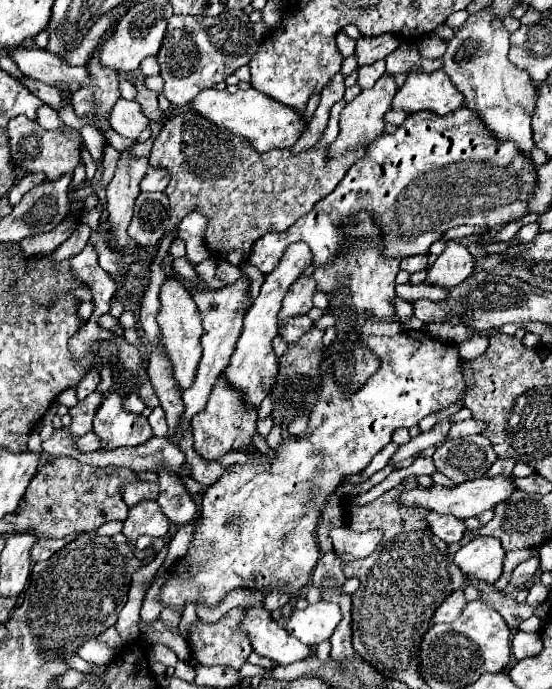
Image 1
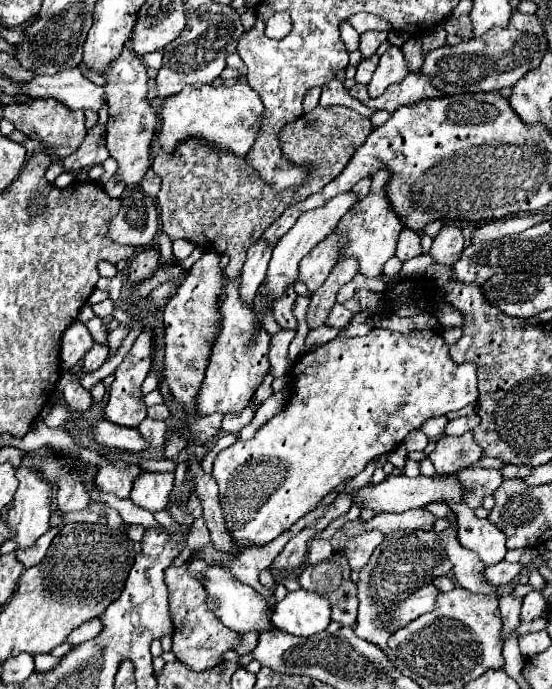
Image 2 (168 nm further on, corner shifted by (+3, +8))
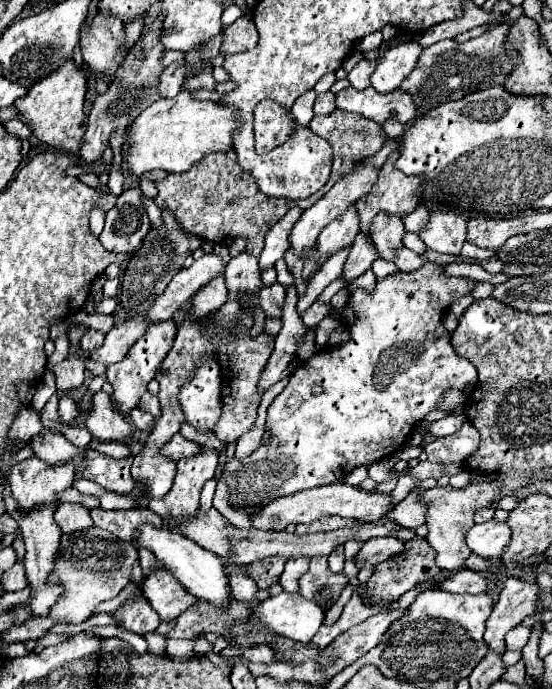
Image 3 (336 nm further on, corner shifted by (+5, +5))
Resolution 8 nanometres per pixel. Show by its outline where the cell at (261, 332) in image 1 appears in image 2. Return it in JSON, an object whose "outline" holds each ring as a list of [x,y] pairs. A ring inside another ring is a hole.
{"outline":[[[343,192],[339,196],[335,196],[333,200],[329,200],[327,204],[323,204],[321,208],[315,208],[311,212],[303,212],[303,216],[295,222],[295,226],[277,242],[275,250],[273,250],[273,258],[269,262],[269,270],[267,270],[267,302],[271,306],[273,298],[277,298],[289,284],[293,284],[299,276],[299,262],[301,258],[311,252],[311,248],[315,248],[327,234],[331,234],[337,226],[337,222],[347,214],[347,210],[357,202],[357,194],[355,192]]]}

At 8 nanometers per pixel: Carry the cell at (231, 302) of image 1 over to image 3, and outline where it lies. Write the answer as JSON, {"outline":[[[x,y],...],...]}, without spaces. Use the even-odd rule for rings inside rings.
{"outline":[[[293,207],[293,209],[289,209],[289,213],[285,213],[285,215],[269,229],[269,233],[265,235],[263,251],[261,251],[261,255],[259,255],[259,269],[261,269],[261,271],[275,267],[275,263],[285,255],[285,251],[289,249],[287,237],[289,237],[291,227],[295,225],[295,221],[299,219],[301,213],[303,213],[303,211],[301,211],[299,207]]]}

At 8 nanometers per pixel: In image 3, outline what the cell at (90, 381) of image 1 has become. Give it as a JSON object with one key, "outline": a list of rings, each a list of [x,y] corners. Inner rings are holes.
{"outline":[[[89,329],[89,333],[85,333],[83,339],[81,339],[81,349],[93,353],[93,349],[101,347],[101,341],[103,341],[103,339],[105,339],[105,333],[95,331],[95,329]]]}

